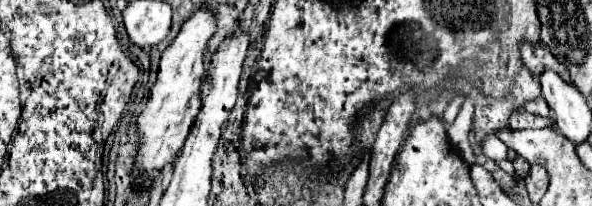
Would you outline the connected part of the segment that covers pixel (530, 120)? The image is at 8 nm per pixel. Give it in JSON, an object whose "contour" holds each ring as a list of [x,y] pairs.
{"contour":[[[512,113],[509,126],[512,130],[536,129],[536,127],[550,127],[554,123],[554,119],[550,117],[538,117],[532,113]]]}

